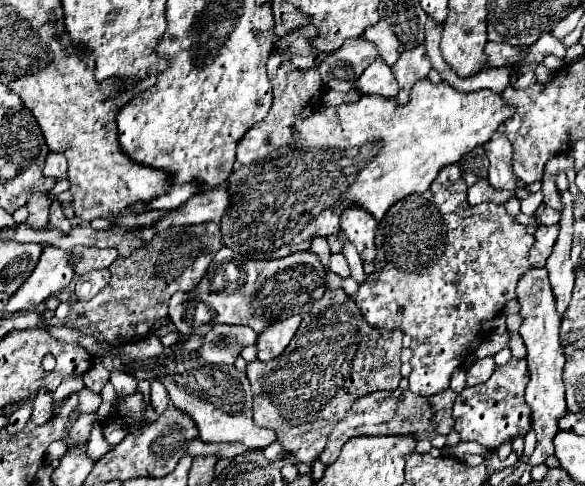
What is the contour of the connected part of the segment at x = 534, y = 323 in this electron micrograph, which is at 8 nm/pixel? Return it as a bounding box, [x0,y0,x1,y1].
[516,268,566,466]

